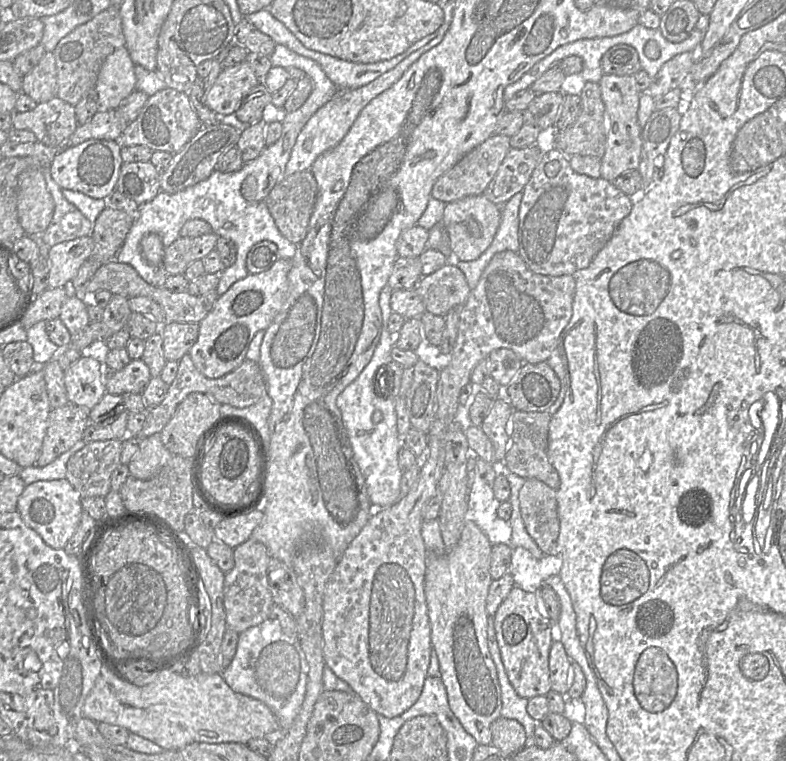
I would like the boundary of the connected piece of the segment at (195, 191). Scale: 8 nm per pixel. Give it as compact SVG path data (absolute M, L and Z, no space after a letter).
M314 71L312 74L316 79L316 86L313 85L310 96L299 109L286 112L282 120L282 135L274 144L266 146L256 159L244 164L242 169L237 172L223 173L214 170L206 180L194 186L175 194L160 192L151 202L140 205L122 247L111 261L130 265L145 282L151 285L158 268L148 264L142 257L141 239L148 233L157 234L163 247L166 248L180 237L183 225L193 219L207 222L212 227L212 233L220 238L231 240L237 247L235 263L220 273L216 289L218 296L226 293L234 283L249 275L246 258L254 245L262 241L273 242L278 248L280 259L292 259L297 245L281 235L269 213L265 200L273 187L286 177L286 164L299 133L310 117L333 98L336 90L327 82L323 71Z

